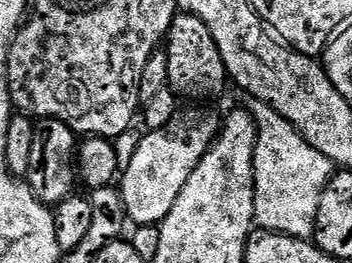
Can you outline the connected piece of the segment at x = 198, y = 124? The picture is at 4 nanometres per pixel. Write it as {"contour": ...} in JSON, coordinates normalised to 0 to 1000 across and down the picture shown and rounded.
{"contour":[[[574,407],[540,411],[551,414],[520,411],[497,430],[463,490],[418,502],[418,521],[384,559],[369,616],[361,627],[355,616],[341,673],[341,730],[361,829],[384,859],[446,859],[466,837],[503,741],[534,696],[545,650],[557,650],[568,605],[597,570],[619,513],[625,460],[616,441],[608,449],[602,433],[582,430]]]}

